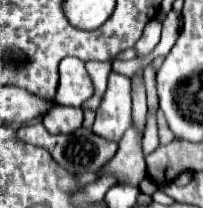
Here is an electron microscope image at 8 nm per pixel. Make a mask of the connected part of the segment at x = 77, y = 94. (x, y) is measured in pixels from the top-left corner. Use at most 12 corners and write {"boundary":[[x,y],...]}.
{"boundary":[[85,61],[59,63],[57,105],[81,107],[93,95]]}

